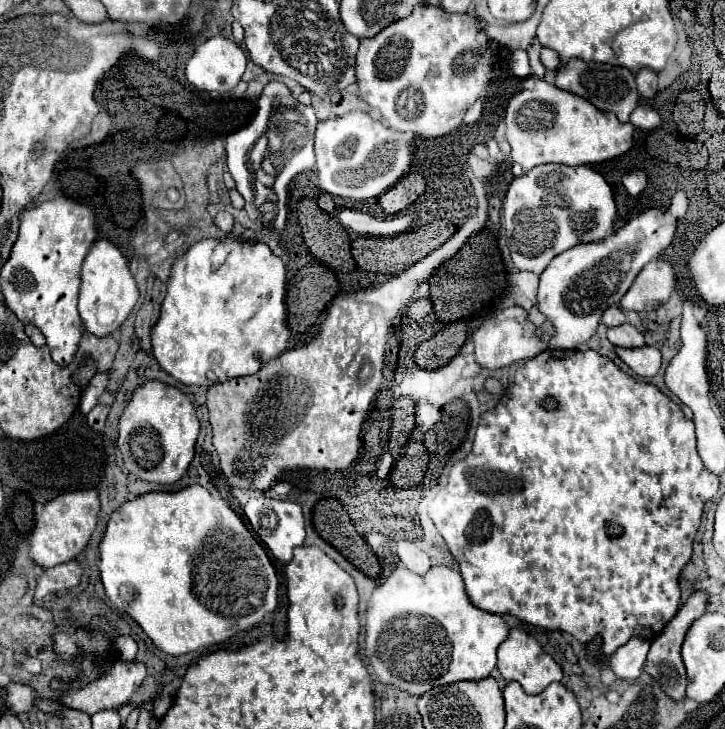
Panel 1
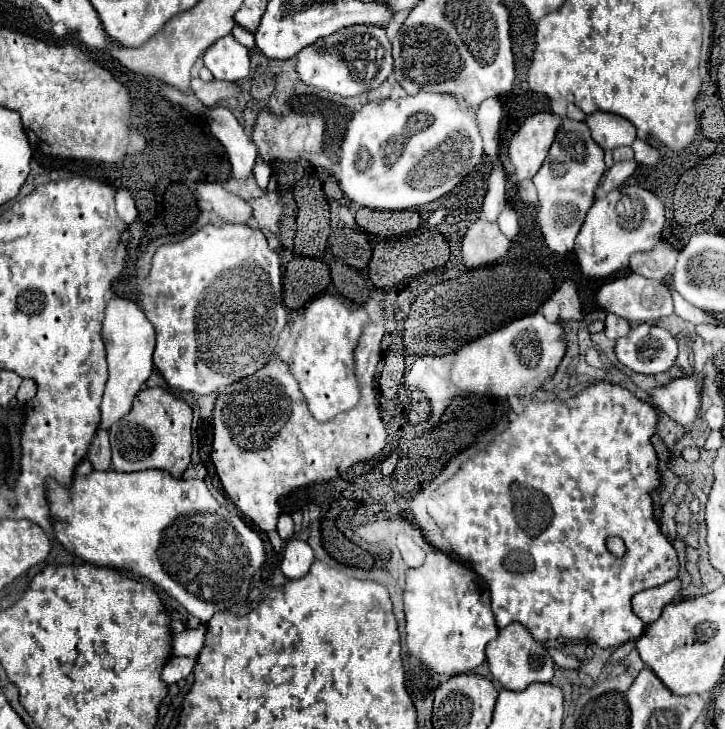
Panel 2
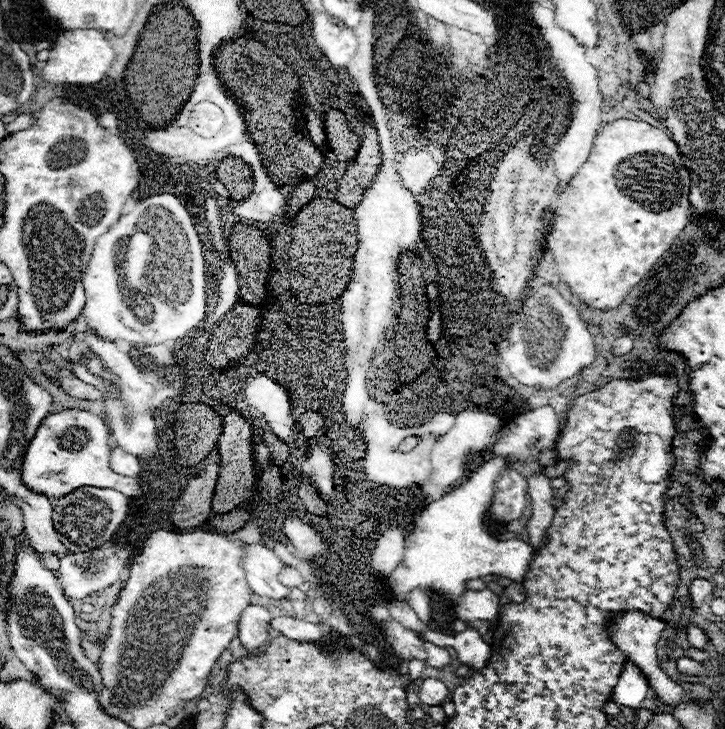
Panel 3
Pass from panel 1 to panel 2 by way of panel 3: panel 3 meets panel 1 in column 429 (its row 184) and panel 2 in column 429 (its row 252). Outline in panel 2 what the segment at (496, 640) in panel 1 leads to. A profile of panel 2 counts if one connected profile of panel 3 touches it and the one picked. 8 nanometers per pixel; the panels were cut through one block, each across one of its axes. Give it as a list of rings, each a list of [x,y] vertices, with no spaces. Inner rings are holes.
[[[440,550],[428,552],[420,568],[406,572],[404,614],[410,654],[428,664],[436,674],[456,676],[472,672],[486,660],[486,644],[498,636],[498,626],[490,610],[488,584],[472,568]]]

